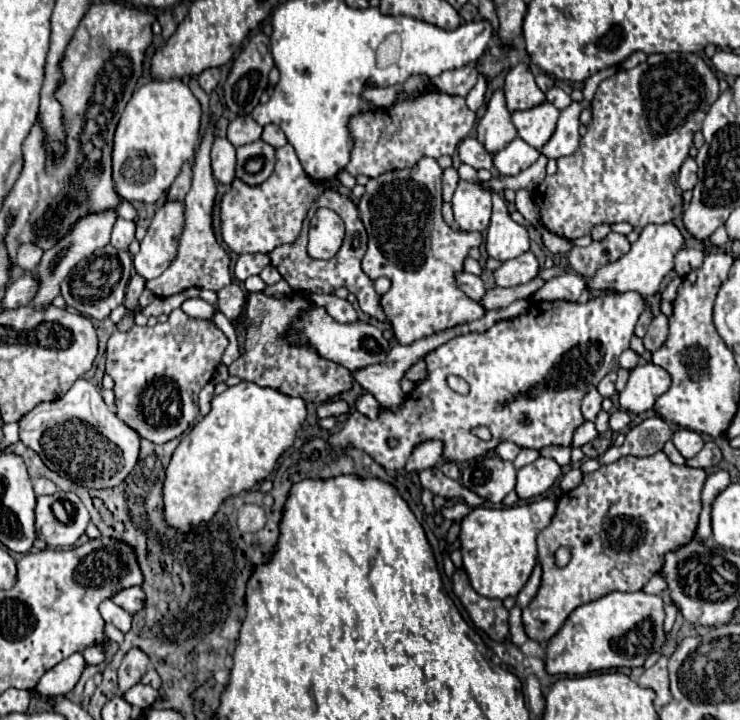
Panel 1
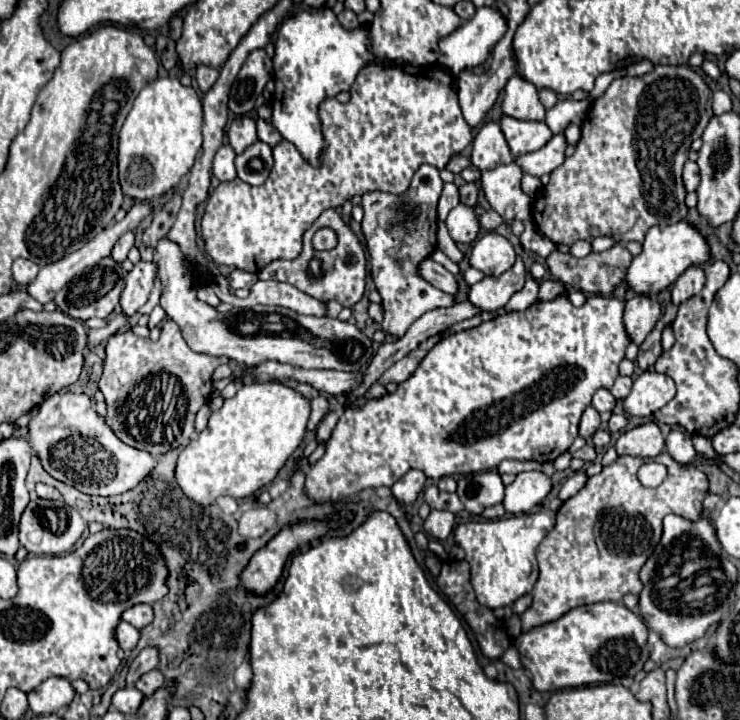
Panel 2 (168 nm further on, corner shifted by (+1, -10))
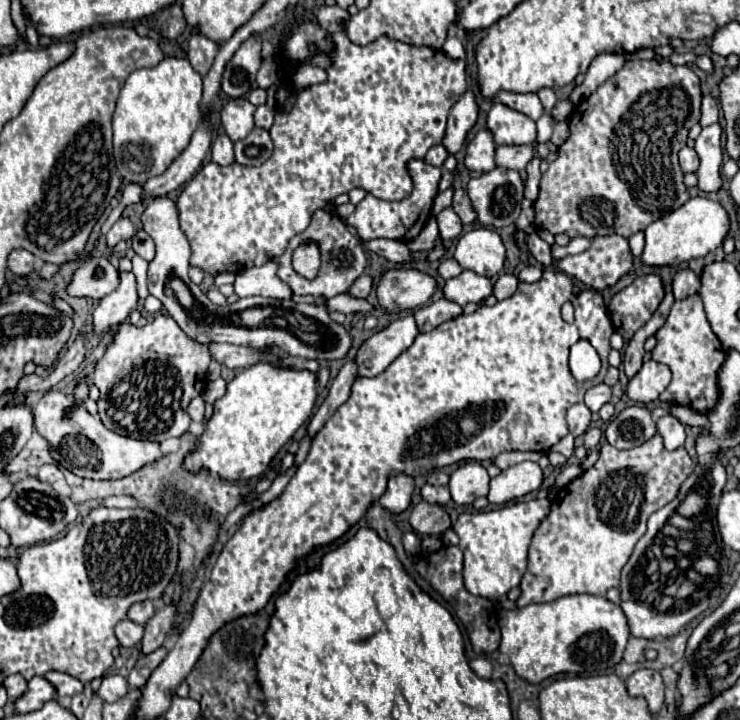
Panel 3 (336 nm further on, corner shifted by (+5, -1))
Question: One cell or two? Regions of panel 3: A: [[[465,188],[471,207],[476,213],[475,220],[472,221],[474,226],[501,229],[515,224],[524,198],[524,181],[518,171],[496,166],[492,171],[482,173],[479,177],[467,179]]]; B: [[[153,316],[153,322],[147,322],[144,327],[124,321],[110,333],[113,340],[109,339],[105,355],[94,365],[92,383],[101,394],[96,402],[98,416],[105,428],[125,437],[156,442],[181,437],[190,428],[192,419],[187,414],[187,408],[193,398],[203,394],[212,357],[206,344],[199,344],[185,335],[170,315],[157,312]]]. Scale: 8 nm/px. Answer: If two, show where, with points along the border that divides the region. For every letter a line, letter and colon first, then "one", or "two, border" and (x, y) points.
A: one
B: one

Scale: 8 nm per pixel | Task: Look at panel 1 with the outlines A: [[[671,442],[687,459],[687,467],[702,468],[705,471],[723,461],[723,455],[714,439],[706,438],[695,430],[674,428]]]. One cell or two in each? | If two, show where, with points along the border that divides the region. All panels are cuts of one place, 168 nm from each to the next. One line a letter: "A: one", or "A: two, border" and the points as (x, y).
A: two, border (706, 438), (698, 453), (687, 459)

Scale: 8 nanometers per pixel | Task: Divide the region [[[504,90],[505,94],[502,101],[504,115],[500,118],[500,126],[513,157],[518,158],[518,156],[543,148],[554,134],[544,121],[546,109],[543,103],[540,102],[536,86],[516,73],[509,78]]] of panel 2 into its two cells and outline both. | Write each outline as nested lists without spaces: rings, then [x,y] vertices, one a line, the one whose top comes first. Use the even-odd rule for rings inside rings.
[[[516,73],[509,78],[504,90],[502,111],[505,116],[524,121],[544,121],[546,109],[533,83]]]
[[[503,115],[500,126],[514,158],[543,148],[554,136],[545,121],[524,121]]]

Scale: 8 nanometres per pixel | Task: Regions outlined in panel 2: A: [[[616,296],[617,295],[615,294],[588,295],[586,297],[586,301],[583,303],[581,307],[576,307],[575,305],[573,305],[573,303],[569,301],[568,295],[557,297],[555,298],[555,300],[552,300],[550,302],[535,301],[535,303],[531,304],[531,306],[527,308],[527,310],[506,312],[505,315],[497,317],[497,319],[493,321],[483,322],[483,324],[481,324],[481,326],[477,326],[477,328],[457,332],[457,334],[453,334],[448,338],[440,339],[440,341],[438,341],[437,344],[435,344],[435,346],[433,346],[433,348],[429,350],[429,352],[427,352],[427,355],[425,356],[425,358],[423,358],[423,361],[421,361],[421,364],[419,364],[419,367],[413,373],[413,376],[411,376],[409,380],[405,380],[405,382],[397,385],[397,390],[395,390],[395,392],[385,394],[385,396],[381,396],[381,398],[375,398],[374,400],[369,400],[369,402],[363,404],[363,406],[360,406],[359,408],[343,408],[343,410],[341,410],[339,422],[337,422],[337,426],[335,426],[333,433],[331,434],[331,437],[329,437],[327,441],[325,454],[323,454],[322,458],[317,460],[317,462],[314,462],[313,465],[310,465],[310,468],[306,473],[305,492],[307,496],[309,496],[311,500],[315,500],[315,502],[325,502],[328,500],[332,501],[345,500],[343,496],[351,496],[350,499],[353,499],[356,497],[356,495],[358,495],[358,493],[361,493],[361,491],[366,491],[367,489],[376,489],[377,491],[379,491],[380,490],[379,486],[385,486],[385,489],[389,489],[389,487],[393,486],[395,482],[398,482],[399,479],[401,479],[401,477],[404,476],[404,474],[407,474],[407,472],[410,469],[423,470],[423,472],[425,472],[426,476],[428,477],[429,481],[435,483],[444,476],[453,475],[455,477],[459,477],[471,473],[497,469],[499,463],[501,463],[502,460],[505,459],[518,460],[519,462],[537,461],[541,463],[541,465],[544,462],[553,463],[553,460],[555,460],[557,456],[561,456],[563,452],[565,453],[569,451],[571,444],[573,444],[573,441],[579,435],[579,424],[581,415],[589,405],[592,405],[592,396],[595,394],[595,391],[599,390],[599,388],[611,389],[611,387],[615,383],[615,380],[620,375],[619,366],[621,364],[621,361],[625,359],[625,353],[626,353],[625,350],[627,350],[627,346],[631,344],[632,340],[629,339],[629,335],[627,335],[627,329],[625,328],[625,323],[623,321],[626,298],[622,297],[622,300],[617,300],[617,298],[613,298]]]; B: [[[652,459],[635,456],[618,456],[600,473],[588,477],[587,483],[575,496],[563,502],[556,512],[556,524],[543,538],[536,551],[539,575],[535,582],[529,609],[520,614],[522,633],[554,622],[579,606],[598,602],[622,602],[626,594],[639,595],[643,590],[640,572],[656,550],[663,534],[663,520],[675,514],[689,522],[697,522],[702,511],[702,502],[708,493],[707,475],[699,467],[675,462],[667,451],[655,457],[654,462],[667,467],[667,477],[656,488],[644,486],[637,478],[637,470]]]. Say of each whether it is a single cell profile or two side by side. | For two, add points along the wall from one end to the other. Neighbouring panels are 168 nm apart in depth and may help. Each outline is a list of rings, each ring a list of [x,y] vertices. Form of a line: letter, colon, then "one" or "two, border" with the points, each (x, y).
A: one
B: one

